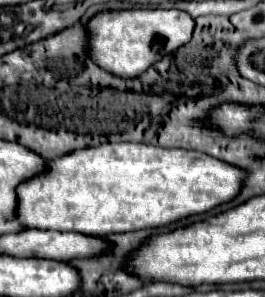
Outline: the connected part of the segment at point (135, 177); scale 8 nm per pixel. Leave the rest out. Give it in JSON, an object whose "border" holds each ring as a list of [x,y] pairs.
{"border":[[[151,144],[95,146],[91,150],[75,150],[75,154],[67,154],[67,158],[49,162],[51,174],[43,174],[43,178],[35,178],[19,186],[19,216],[23,218],[23,222],[27,222],[27,228],[67,230],[89,236],[159,228],[187,216],[205,214],[215,206],[233,200],[241,192],[243,180],[247,178],[247,170],[231,166],[229,162],[207,156],[203,152],[161,148]]]}

